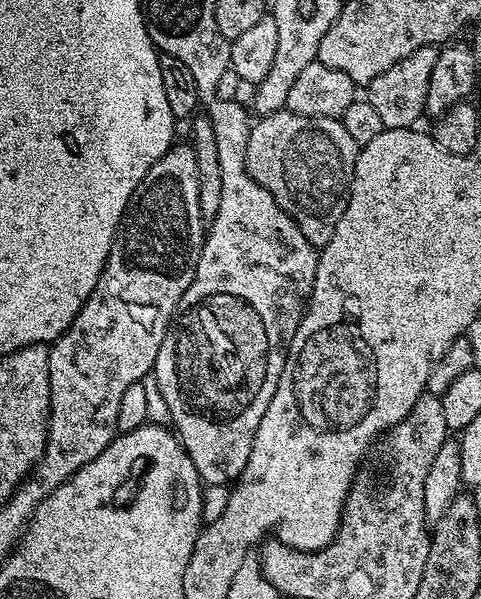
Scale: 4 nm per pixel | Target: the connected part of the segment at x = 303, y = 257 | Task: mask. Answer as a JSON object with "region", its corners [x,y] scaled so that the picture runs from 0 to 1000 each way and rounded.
{"region":[[[439,164],[428,169],[426,190],[435,197],[435,204],[443,204],[443,225],[451,229],[451,270],[459,277],[459,344],[451,344],[451,357],[428,382],[405,462],[401,471],[393,471],[393,484],[385,484],[376,504],[364,514],[364,529],[347,546],[347,556],[335,571],[335,584],[326,584],[318,616],[318,629],[326,634],[335,661],[349,678],[356,694],[353,706],[378,738],[383,751],[393,758],[393,765],[401,765],[401,778],[410,778],[416,801],[430,811],[478,810],[495,801],[499,791],[509,785],[509,771],[518,771],[518,751],[526,751],[526,725],[534,718],[534,711],[543,711],[543,698],[551,698],[551,684],[559,684],[559,671],[568,671],[568,658],[576,651],[584,618],[597,603],[597,581],[609,571],[609,558],[617,558],[617,544],[626,538],[638,503],[647,499],[651,471],[659,457],[659,437],[663,436],[663,421],[642,404],[642,397],[634,397],[634,391],[626,391],[622,372],[593,351],[584,351],[576,331],[568,331],[568,324],[559,324],[559,317],[551,317],[551,311],[543,311],[514,289],[509,250],[518,244],[518,224],[526,205],[524,189],[520,185],[514,189],[489,167],[455,165]]]}

